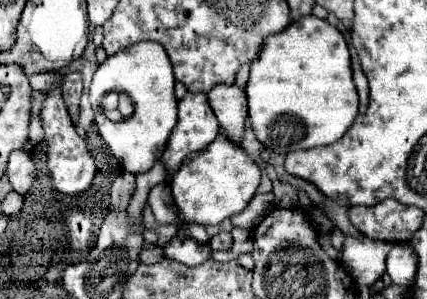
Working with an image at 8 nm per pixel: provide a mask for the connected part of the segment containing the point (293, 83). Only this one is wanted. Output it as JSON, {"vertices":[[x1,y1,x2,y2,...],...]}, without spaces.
{"vertices":[[315,16,291,22,283,32,265,38,259,56,251,62,245,94,251,126,267,148,289,154,337,142,351,128,359,106,345,36]]}

